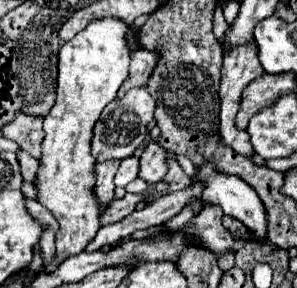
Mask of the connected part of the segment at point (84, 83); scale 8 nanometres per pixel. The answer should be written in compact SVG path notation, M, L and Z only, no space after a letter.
M105 16L101 20L91 20L85 30L67 40L59 50L57 100L43 120L45 140L43 154L39 158L41 168L37 174L37 200L57 216L61 226L55 238L57 258L53 264L43 268L45 272L53 272L67 256L83 252L85 244L89 244L99 230L99 214L105 206L99 204L93 194L95 158L91 156L91 136L97 116L111 100L115 100L115 94L129 72L129 32L129 24L113 16Z

